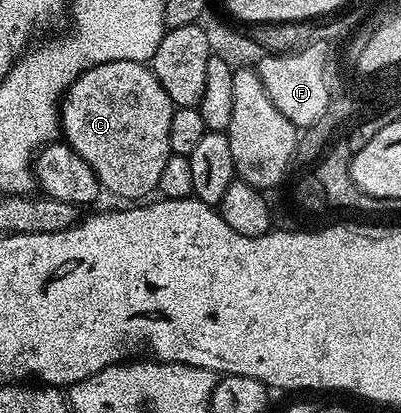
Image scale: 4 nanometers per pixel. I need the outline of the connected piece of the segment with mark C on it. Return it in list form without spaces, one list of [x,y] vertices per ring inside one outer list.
[[[106,58],[102,64],[88,70],[75,81],[64,94],[59,105],[59,128],[63,133],[64,143],[70,144],[95,170],[102,189],[113,196],[122,196],[125,202],[141,202],[148,192],[157,192],[159,174],[163,174],[163,166],[167,166],[169,151],[169,135],[171,134],[171,114],[174,110],[171,98],[163,86],[159,86],[159,78],[155,78],[152,67],[145,62],[115,62]]]

